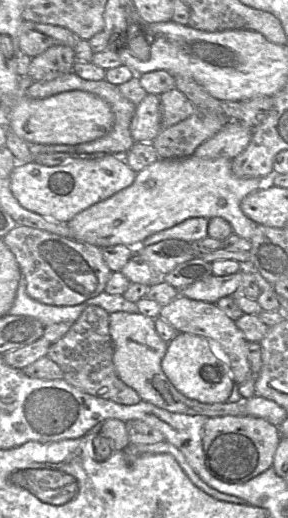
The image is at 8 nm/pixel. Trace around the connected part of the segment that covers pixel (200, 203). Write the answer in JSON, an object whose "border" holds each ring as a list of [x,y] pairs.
{"border":[[[191,155],[179,159],[159,158],[156,162],[138,172],[134,182],[129,187],[78,213],[67,222],[67,225],[72,232],[73,239],[77,241],[100,248],[119,244],[138,247],[150,235],[171,228],[188,218],[222,217],[229,222],[234,234],[246,240],[251,240],[257,223],[242,212],[240,203],[248,194],[263,188],[265,179],[239,178],[233,174],[231,164],[232,160],[225,157],[203,159]]]}

